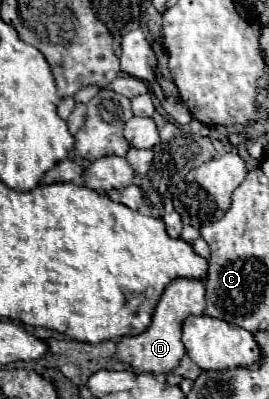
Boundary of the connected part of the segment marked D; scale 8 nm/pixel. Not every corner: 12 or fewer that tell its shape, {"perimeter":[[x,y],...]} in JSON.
{"perimeter":[[173,279],[147,331],[119,339],[135,373],[173,371],[181,325],[205,311],[205,279]]}

